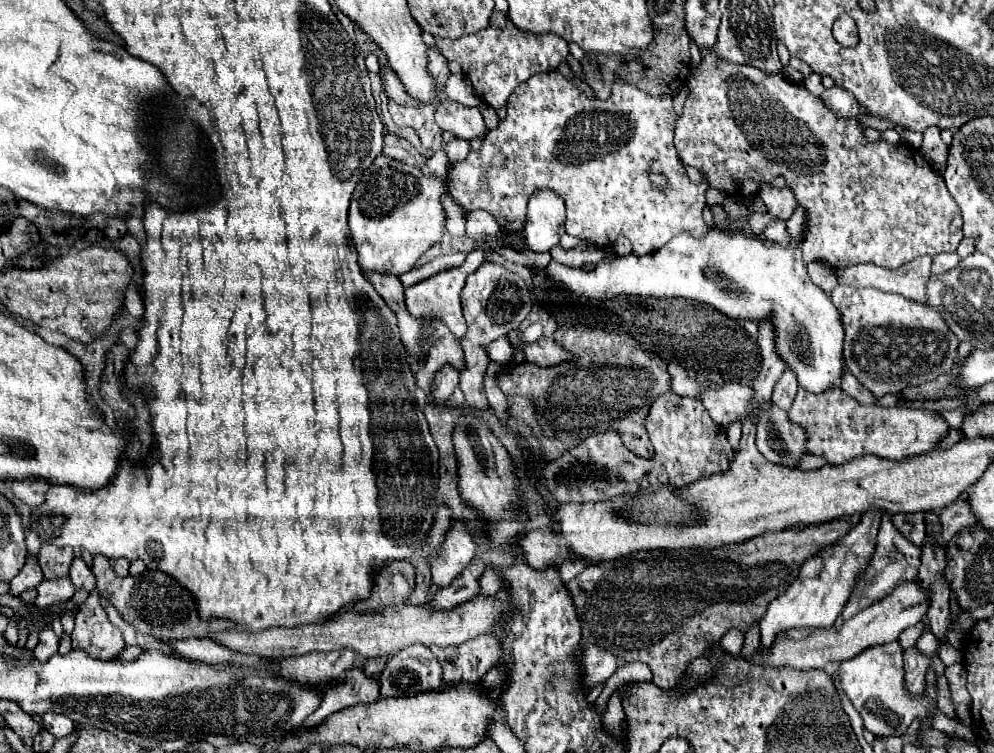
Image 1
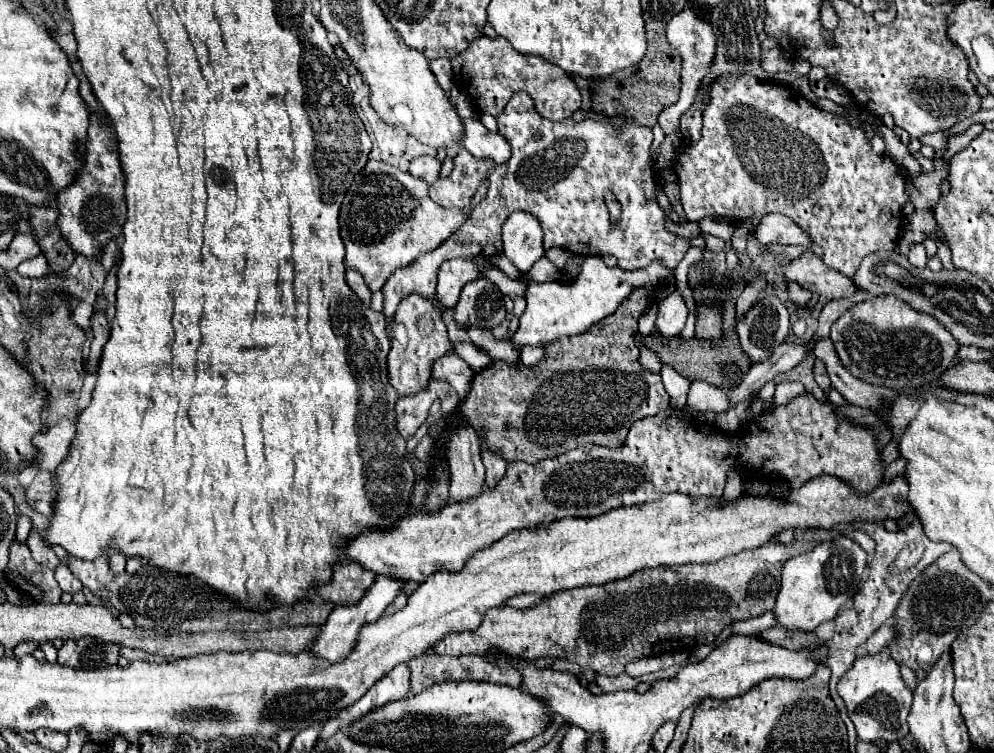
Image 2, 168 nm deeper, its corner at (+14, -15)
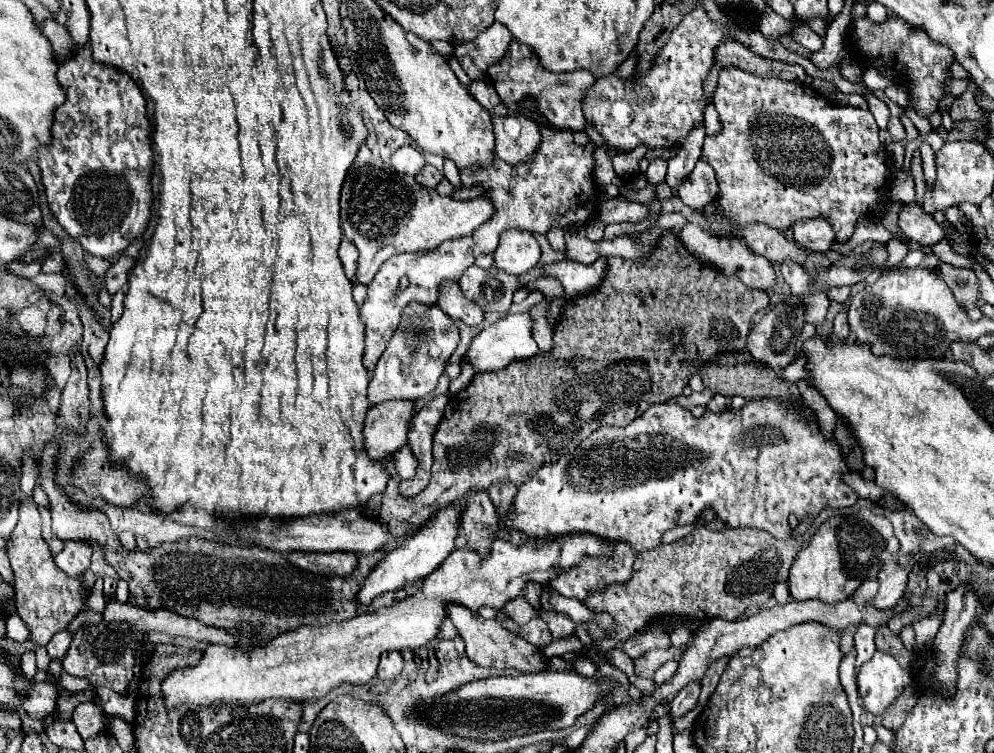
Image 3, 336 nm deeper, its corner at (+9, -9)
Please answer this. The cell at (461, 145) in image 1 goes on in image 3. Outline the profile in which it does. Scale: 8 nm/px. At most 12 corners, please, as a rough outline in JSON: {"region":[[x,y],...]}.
{"region":[[413,145],[397,149],[391,165],[415,177],[427,165]]}

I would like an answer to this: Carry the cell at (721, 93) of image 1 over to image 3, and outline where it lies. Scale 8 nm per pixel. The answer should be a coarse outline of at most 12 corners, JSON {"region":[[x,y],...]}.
{"region":[[719,73],[715,213],[847,243],[891,169],[865,109]]}

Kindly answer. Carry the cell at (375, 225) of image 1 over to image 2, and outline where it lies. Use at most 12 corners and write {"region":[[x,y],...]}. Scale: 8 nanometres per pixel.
{"region":[[370,159],[340,207],[344,263],[370,291],[434,251],[486,196],[446,209]]}

